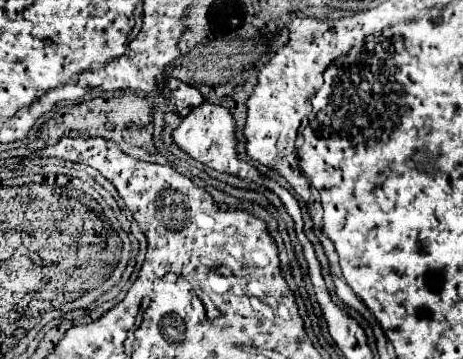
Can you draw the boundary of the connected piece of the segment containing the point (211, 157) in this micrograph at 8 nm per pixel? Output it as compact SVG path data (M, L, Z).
M204 102L200 106L196 106L182 122L180 126L172 132L174 136L174 142L178 144L178 148L182 148L184 152L188 152L194 160L218 170L218 172L232 172L240 178L248 178L252 182L258 182L258 184L268 184L270 180L266 176L262 176L258 172L256 166L252 164L246 164L242 160L238 160L238 152L236 152L236 120L234 120L234 114L224 108L224 106L218 106L218 104L210 104L210 102Z

